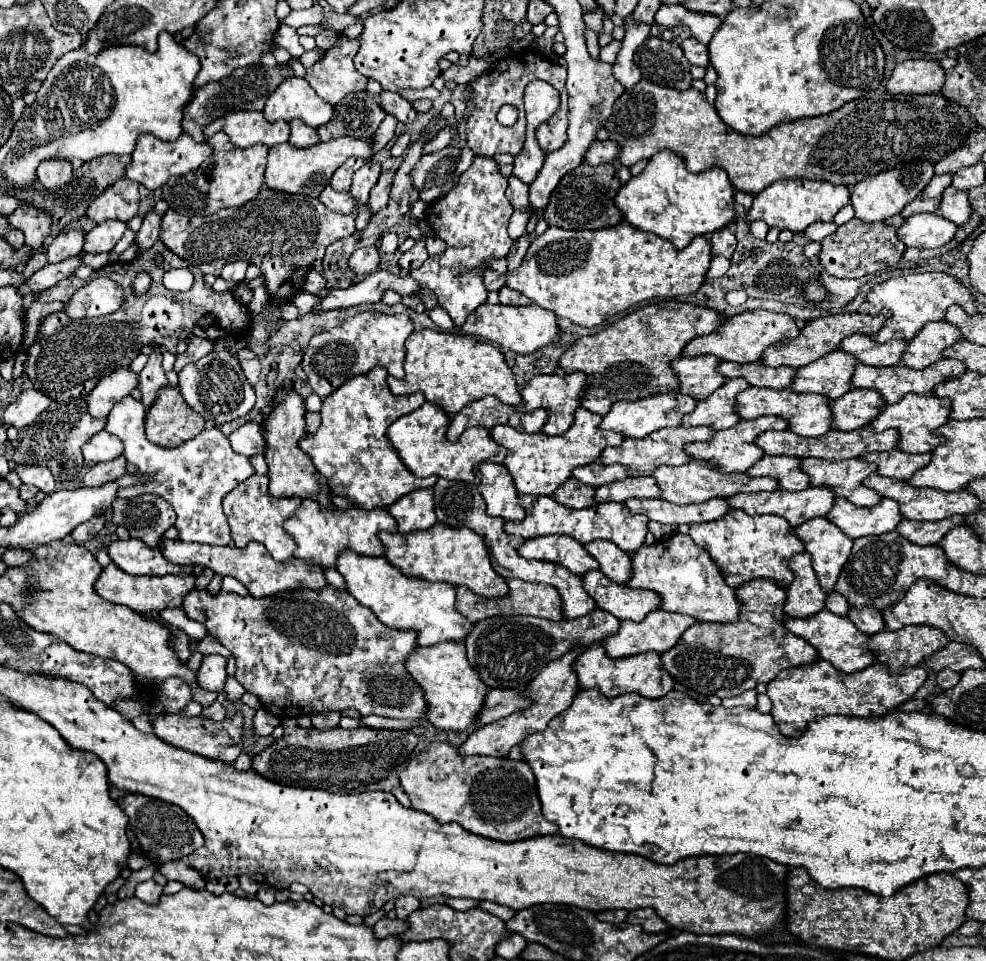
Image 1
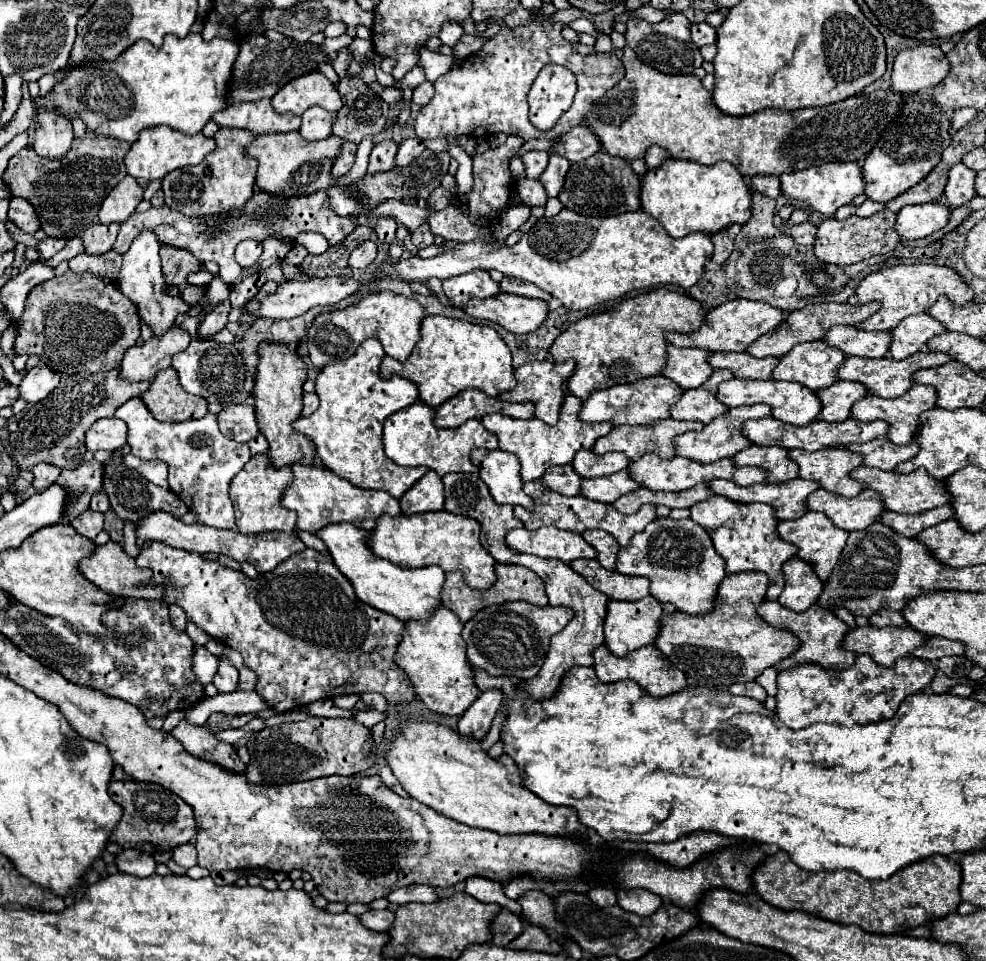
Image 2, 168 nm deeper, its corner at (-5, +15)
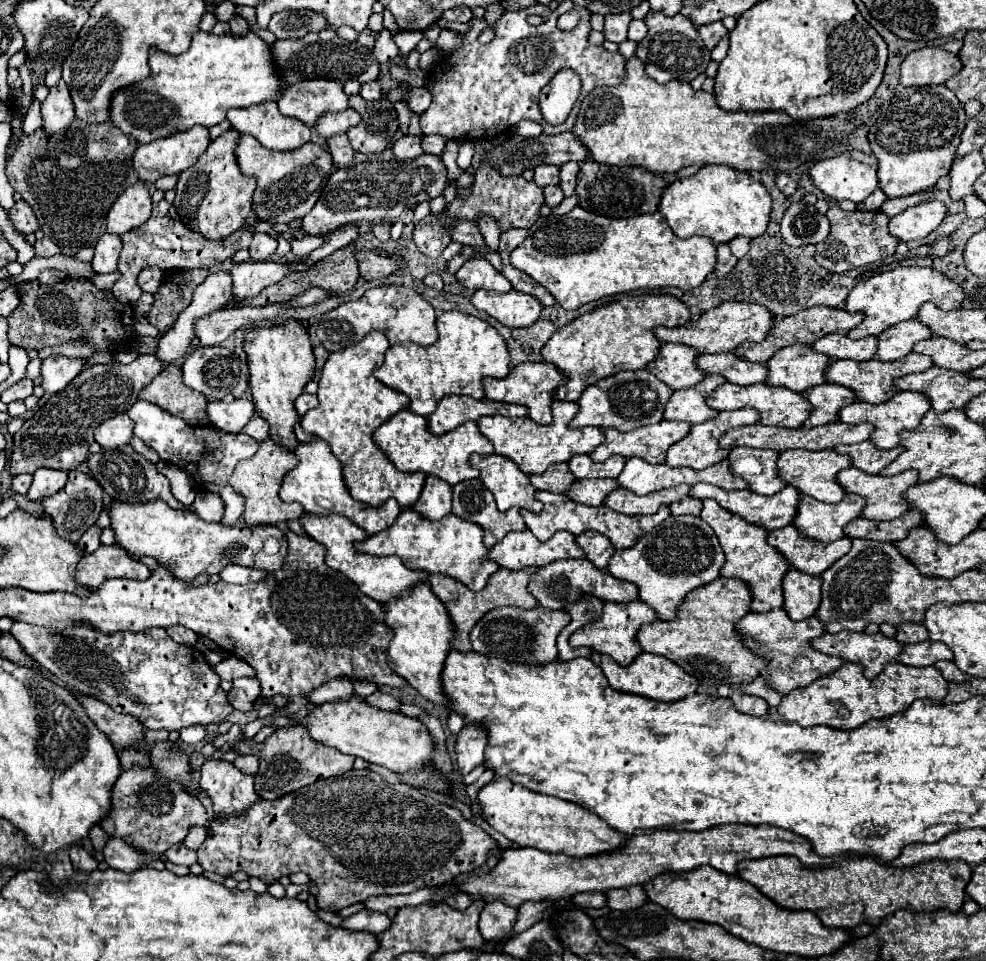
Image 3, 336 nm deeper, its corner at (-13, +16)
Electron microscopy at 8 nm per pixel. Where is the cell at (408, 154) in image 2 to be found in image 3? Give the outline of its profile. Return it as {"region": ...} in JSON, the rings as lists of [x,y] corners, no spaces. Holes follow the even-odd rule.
{"region":[[[422,136],[422,140],[424,140],[424,150],[430,154],[438,154],[438,156],[442,156],[442,152],[446,150],[446,142],[448,142],[448,138],[444,136]]]}

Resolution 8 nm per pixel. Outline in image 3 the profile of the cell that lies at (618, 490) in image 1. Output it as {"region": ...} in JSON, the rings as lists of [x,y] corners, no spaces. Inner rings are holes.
{"region":[[[574,480],[574,484],[564,494],[578,504],[600,506],[604,496],[614,488],[618,488],[616,480]]]}

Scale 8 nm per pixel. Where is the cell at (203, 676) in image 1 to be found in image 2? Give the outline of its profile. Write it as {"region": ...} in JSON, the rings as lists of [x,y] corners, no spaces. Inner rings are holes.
{"region":[[[220,657],[220,663],[218,663],[218,673],[214,675],[214,681],[216,689],[220,693],[230,693],[238,687],[238,669],[226,659],[226,657]]]}

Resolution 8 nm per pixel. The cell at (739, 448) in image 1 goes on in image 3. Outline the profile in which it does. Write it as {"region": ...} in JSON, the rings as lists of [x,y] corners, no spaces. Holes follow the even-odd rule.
{"region":[[[744,408],[744,410],[732,410],[732,412],[718,412],[716,418],[708,420],[708,422],[702,422],[702,424],[696,424],[690,428],[688,436],[684,436],[680,442],[672,444],[672,448],[668,448],[666,452],[666,466],[672,466],[672,468],[682,468],[682,466],[688,466],[688,468],[694,468],[694,470],[704,470],[706,466],[712,466],[716,462],[720,462],[722,458],[728,456],[728,450],[722,450],[720,444],[718,444],[718,438],[730,430],[730,428],[738,428],[738,426],[748,426],[748,424],[756,424],[756,412],[752,412],[750,408]]]}

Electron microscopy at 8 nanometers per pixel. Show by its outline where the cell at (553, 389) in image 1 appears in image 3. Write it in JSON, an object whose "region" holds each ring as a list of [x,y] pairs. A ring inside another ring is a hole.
{"region":[[[524,362],[512,368],[512,372],[502,378],[484,378],[484,398],[488,400],[498,400],[498,402],[510,402],[510,404],[522,404],[528,408],[528,418],[534,420],[536,424],[550,424],[552,414],[550,414],[550,404],[552,404],[552,392],[556,386],[564,382],[564,376],[560,370],[556,370],[554,364],[546,362]]]}

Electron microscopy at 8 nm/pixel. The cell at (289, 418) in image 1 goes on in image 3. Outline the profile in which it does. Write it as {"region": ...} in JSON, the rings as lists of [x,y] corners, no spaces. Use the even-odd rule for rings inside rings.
{"region":[[[288,320],[280,326],[254,328],[244,336],[244,352],[250,372],[248,386],[254,396],[256,414],[270,424],[270,438],[276,440],[276,444],[294,450],[298,440],[292,428],[300,420],[294,410],[294,400],[304,392],[304,386],[314,376],[314,354],[306,326],[302,322]]]}

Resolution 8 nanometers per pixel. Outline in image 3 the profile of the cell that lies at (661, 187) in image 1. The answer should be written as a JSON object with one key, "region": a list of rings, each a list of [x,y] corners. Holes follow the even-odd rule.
{"region":[[[702,166],[694,176],[676,180],[664,190],[660,212],[678,238],[696,234],[710,238],[714,244],[728,244],[736,236],[762,236],[770,222],[772,200],[764,184],[746,172],[728,166]]]}

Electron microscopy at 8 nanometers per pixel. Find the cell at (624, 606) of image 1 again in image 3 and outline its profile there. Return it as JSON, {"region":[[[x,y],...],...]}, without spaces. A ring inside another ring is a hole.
{"region":[[[584,558],[556,560],[554,564],[538,568],[532,574],[532,580],[528,582],[528,592],[546,610],[566,610],[568,604],[576,604],[580,600],[580,596],[584,596],[584,594],[594,594],[602,602],[616,602],[616,604],[628,604],[628,602],[638,600],[634,584],[628,584],[624,580],[616,580],[608,572],[592,568],[592,564],[588,564],[588,560],[584,560]]]}

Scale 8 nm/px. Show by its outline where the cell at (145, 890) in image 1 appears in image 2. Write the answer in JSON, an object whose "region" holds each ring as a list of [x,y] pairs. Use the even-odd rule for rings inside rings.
{"region":[[[124,849],[116,855],[116,867],[134,877],[150,877],[156,873],[156,859],[138,849]]]}

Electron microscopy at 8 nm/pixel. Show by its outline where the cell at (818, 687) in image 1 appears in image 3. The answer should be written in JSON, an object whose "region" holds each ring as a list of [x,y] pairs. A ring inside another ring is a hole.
{"region":[[[890,662],[876,678],[868,680],[862,676],[860,666],[842,664],[838,670],[816,678],[808,688],[784,696],[778,704],[778,714],[784,720],[796,722],[804,728],[822,724],[836,730],[854,730],[870,718],[884,718],[904,712],[916,698],[942,702],[946,696],[946,688],[948,682],[940,676],[940,672],[934,666],[908,668],[904,664]]]}

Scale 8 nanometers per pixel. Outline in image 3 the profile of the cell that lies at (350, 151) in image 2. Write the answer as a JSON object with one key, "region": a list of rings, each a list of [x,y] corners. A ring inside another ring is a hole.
{"region":[[[336,134],[332,136],[328,142],[328,150],[332,154],[332,160],[334,160],[334,166],[336,168],[348,168],[354,160],[354,148],[350,146],[350,140],[346,134]]]}

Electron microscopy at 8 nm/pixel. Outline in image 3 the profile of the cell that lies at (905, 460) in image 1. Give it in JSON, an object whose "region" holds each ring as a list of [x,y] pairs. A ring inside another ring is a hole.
{"region":[[[858,442],[852,446],[834,446],[834,452],[844,454],[852,460],[852,466],[866,472],[866,474],[878,474],[884,466],[888,466],[890,462],[896,460],[896,456],[900,454],[900,448],[890,448],[890,450],[878,450],[874,448],[872,442]]]}

